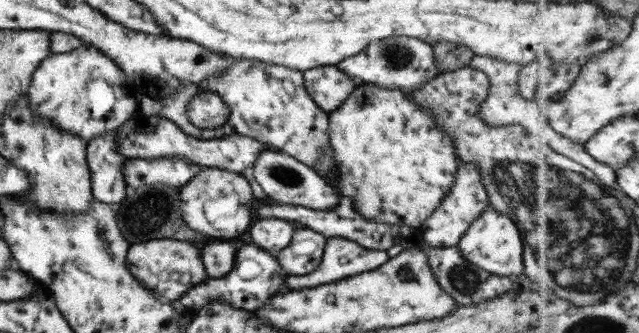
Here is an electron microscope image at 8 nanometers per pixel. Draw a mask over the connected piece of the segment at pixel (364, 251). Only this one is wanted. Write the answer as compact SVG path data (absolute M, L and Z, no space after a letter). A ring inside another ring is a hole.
M328 238L318 268L304 276L286 276L288 288L314 288L360 272L374 270L389 260L386 251L370 250L344 238Z

